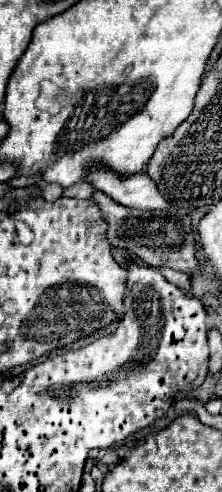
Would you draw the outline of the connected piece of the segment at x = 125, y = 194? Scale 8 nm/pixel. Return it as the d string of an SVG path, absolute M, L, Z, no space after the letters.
M99 171L95 175L95 189L109 195L123 207L135 207L143 211L167 211L167 203L159 195L153 179L145 173L133 175L131 179L115 179L115 175L107 175L107 171Z

